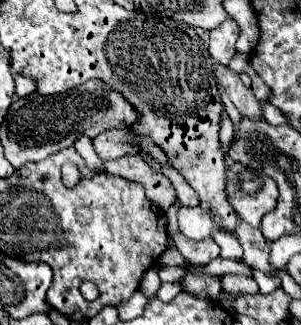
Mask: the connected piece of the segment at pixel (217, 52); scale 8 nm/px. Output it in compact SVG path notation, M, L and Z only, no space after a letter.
M233 19L225 21L223 25L219 25L217 29L209 31L209 55L221 63L221 65L227 65L230 62L230 58L234 56L236 50L234 45L237 41L237 35L239 35L239 27Z

